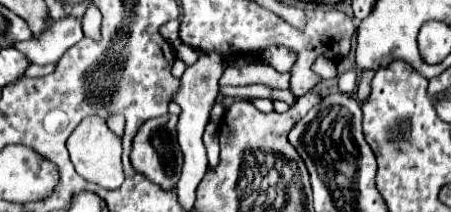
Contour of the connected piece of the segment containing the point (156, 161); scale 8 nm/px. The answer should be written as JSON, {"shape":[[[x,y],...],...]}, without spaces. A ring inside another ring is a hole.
{"shape":[[[163,114],[157,118],[151,118],[141,124],[133,138],[133,150],[131,150],[131,164],[135,170],[151,178],[161,188],[169,190],[177,184],[181,176],[181,148],[177,146],[177,116]]]}

